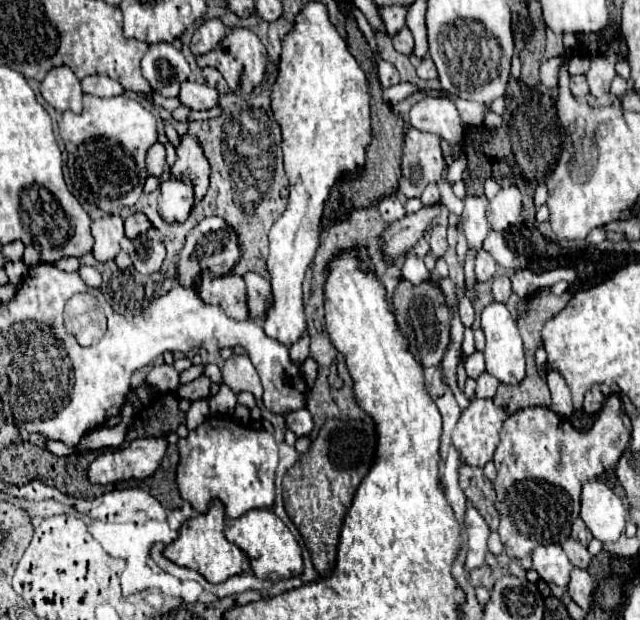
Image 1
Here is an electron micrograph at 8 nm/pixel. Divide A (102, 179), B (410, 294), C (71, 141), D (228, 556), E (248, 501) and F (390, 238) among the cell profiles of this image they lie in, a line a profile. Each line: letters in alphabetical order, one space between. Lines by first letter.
A C
B
D
E
F

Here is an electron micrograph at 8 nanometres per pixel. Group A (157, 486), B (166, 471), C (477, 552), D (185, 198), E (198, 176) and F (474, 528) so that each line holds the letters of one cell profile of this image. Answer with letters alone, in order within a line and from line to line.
A B
C F
D
E

